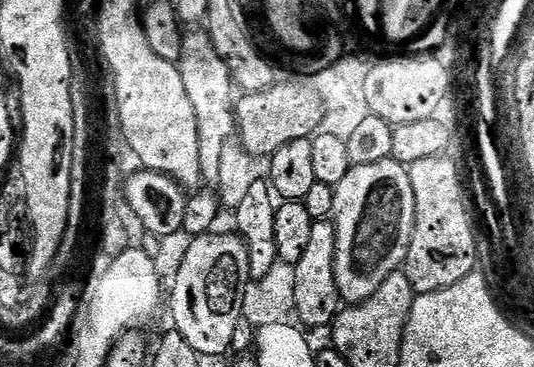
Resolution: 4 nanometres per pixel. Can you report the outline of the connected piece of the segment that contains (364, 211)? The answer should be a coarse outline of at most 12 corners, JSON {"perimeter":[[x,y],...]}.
{"perimeter":[[392,157],[334,193],[337,292],[364,302],[407,261],[416,210]]}

